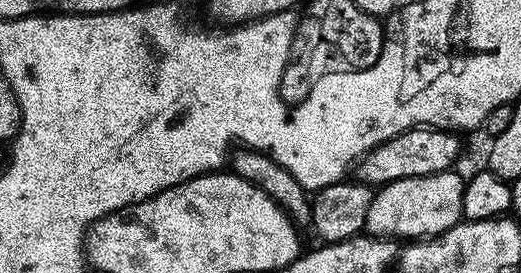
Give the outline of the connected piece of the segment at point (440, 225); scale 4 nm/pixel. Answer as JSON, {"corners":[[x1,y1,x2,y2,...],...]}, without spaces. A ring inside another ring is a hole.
{"corners":[[450,169,441,174,385,182,372,195,364,230,373,238,392,240,423,240,446,232,462,218,465,179,456,173,455,169]]}

